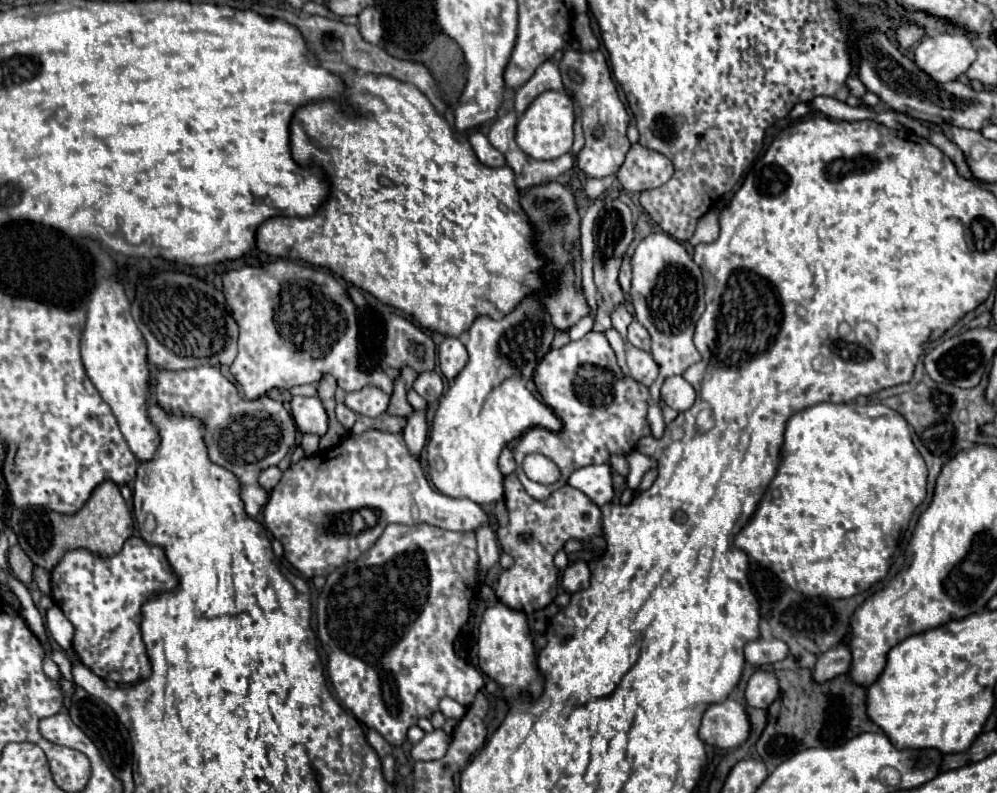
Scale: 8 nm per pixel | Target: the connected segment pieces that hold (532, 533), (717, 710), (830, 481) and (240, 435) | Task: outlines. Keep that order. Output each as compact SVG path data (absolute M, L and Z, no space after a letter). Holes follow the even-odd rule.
M515 474L505 476L505 504L509 510L509 524L497 530L499 544L503 552L513 556L515 564L501 574L497 582L497 598L519 612L531 614L541 610L553 602L557 596L557 576L559 568L553 564L555 554L563 548L563 544L571 538L587 540L591 536L601 536L601 510L593 504L581 490L565 484L557 492L553 492L547 500L531 498L521 486ZM527 534L527 540L521 536Z
M727 698L721 704L709 704L703 712L699 726L699 738L711 746L719 748L737 748L749 736L749 718L745 706Z
M817 404L793 414L787 422L781 462L755 514L735 536L735 546L775 572L787 586L805 596L851 598L885 578L891 554L911 514L925 500L927 466L921 460L907 420L883 404Z
M199 366L199 368L189 368L189 370L163 370L157 368L153 372L153 382L155 382L155 398L157 404L167 412L167 414L181 414L181 416L195 416L197 420L201 420L203 430L205 430L205 446L209 450L209 458L211 462L227 468L229 472L233 472L241 484L241 500L245 504L245 512L247 516L255 518L259 514L259 510L265 506L267 502L267 492L257 484L259 474L269 468L269 466L277 466L283 456L295 446L295 422L289 416L289 412L283 408L281 402L271 400L269 396L261 396L257 400L245 400L237 386L233 382L229 382L217 366Z

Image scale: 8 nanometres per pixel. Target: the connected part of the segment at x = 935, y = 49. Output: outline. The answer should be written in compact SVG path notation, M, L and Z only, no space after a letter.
M963 34L927 36L915 48L915 64L937 82L957 80L977 58L971 40Z

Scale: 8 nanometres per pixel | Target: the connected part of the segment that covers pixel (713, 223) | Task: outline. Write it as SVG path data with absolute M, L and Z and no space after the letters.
M711 210L711 212L707 212L707 214L699 220L699 224L697 224L697 228L695 228L695 234L693 234L693 238L691 238L689 242L691 242L693 246L697 246L697 244L701 244L701 242L713 242L717 236L719 236L719 224L717 224L715 212Z

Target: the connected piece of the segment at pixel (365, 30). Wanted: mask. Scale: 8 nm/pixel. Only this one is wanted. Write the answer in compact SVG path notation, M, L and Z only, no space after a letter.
M365 8L359 14L359 32L363 40L369 40L369 44L381 42L384 36L381 13L375 8Z

